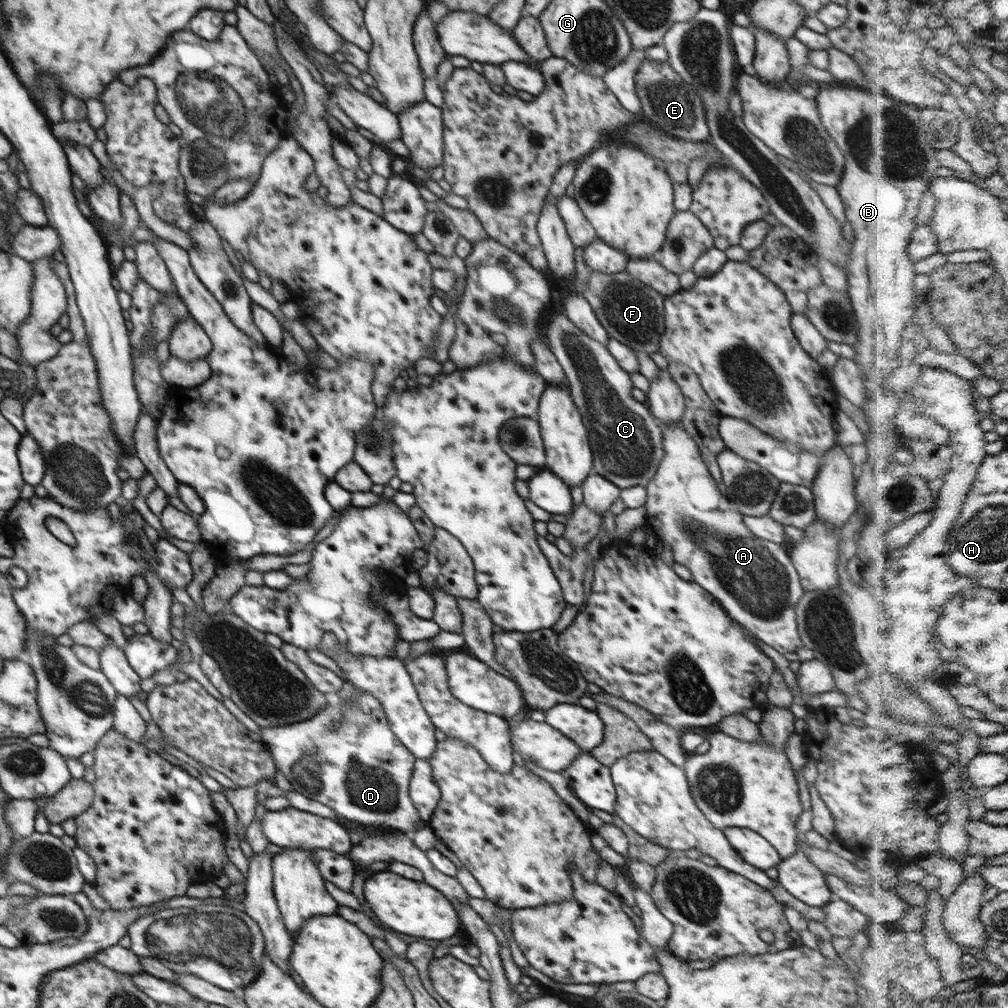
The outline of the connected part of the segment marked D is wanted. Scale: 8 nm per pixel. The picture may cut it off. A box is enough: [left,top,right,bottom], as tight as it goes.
[261,689,420,834]

